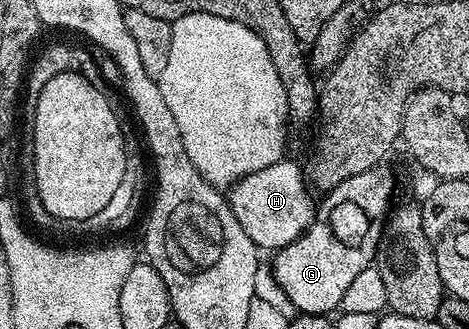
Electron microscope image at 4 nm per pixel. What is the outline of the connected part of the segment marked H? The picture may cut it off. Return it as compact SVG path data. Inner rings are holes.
M283 159L272 163L272 167L252 171L252 175L235 181L233 185L229 186L228 200L232 215L240 223L240 227L244 227L244 231L248 231L248 239L252 239L252 243L256 243L259 250L281 251L287 245L295 244L298 238L306 232L307 227L313 223L316 201L310 198L310 193L312 194L312 189L304 176L303 166L297 165L296 162L289 161L289 159Z

